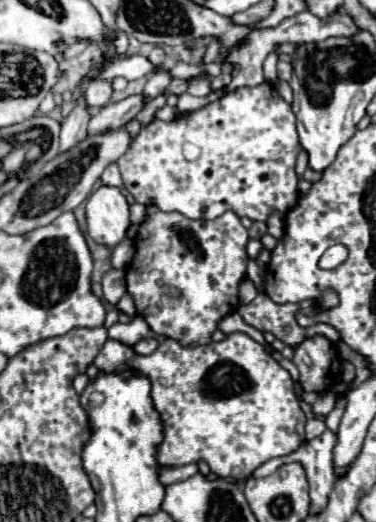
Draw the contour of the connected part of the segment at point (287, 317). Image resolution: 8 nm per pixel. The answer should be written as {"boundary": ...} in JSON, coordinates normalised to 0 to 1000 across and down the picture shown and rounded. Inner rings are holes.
{"boundary":[[[689,561],[673,580],[641,584],[636,588],[641,607],[652,619],[689,634],[715,634],[726,638],[742,653],[753,653],[769,665],[790,665],[801,653],[816,646],[832,646],[843,638],[867,638],[867,646],[894,657],[904,651],[902,636],[886,626],[870,626],[859,619],[827,623],[827,626],[801,626],[785,615],[790,588],[774,580],[726,580],[705,561]]]}

